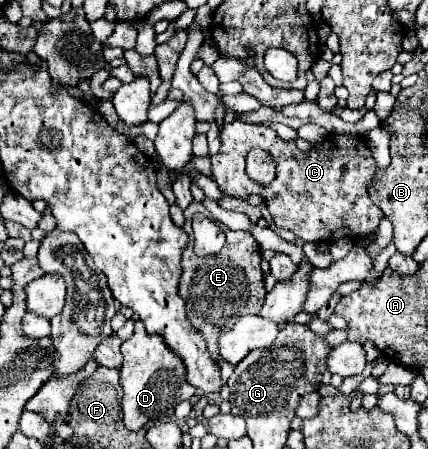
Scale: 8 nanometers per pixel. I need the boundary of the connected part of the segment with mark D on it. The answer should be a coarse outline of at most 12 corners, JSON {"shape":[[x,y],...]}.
{"shape":[[135,322],[121,346],[123,422],[171,416],[196,389],[161,336]]}

